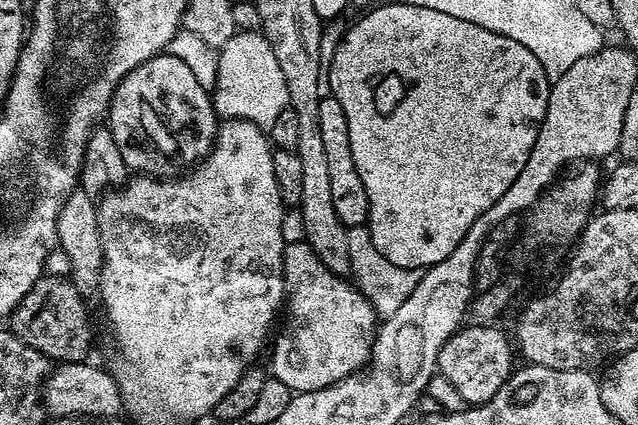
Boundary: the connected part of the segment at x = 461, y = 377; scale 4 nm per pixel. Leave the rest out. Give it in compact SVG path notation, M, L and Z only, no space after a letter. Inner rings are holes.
M497 325L472 326L462 326L443 349L439 349L437 369L443 378L455 385L455 389L459 389L459 397L463 397L466 404L480 405L491 402L499 392L506 390L515 370L515 347L510 336L508 339Z

